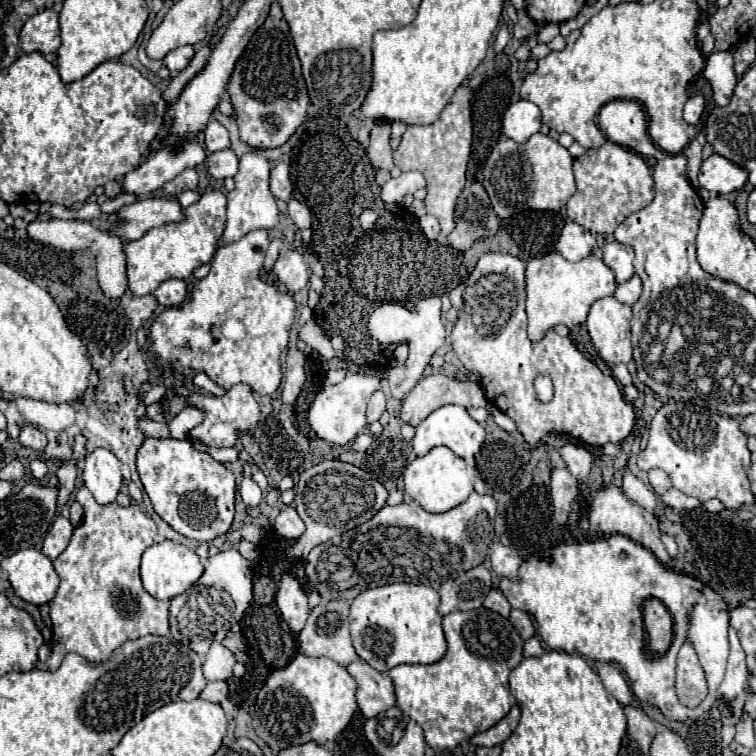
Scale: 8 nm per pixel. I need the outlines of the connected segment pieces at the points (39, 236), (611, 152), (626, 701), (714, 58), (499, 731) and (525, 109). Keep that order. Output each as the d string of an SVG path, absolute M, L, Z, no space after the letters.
M43 220L43 222L31 222L27 226L27 234L31 240L39 240L43 244L49 244L57 250L65 250L65 252L73 252L73 250L81 250L81 248L89 248L93 250L93 254L97 256L99 262L99 284L101 290L109 296L109 298L121 298L125 288L127 288L127 274L125 274L125 252L123 252L123 242L113 236L107 234L103 230L97 230L95 226L91 226L91 222L83 222L83 220Z
M615 142L587 150L573 162L577 192L567 202L567 216L585 226L591 234L613 234L615 228L633 212L645 208L653 200L653 176L647 164L633 150Z
M597 664L597 672L605 684L605 688L619 700L619 704L623 706L635 706L635 700L633 700L633 694L623 678L623 674L611 666L611 664Z
M721 52L709 54L703 76L711 82L715 104L727 106L731 102L731 96L733 96L735 84L737 84L731 54L721 54Z
M513 706L511 712L501 722L497 722L493 728L475 734L471 738L471 744L473 746L485 746L485 748L503 744L511 736L511 732L517 728L517 724L519 724L519 706Z
M529 100L513 102L503 114L503 134L515 142L525 142L541 130L541 112Z

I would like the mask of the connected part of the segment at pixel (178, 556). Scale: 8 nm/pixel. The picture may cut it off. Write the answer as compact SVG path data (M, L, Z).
M171 540L157 542L157 544L149 546L141 558L143 586L157 600L171 600L171 598L183 594L201 578L201 574L203 574L203 564L199 560L199 556L195 554L195 550L191 550L189 546L179 544L179 542L171 542Z

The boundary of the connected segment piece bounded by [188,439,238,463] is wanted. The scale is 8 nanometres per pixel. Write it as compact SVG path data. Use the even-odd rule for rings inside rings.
M188 439L189 442L192 443L192 445L200 451L207 452L210 454L215 460L225 463L225 462L233 462L238 460L238 452L235 448L212 448L204 445L201 442L192 442Z

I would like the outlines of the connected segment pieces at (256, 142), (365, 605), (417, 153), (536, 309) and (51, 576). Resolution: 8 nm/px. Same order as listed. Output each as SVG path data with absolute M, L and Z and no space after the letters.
M279 2L271 4L265 24L255 32L231 74L227 94L237 114L241 140L255 148L277 148L285 144L305 120L309 96L301 76L301 64L283 18Z
M387 584L387 586L381 586L381 588L373 588L373 590L365 590L361 592L353 604L351 604L351 612L349 612L349 620L351 620L351 640L353 640L353 646L355 646L355 652L359 654L359 658L363 658L369 666L373 666L375 670L379 672L389 672L391 668L399 666L399 664L435 664L439 662L445 652L447 652L447 640L445 640L445 634L443 634L443 626L441 626L441 614L437 612L439 608L439 592L431 586L423 586L423 584Z
M459 86L443 108L441 116L429 124L407 126L401 144L395 150L395 166L401 170L419 170L427 180L427 196L425 196L425 212L435 216L441 224L441 234L449 234L453 230L453 210L455 200L461 194L466 183L467 164L471 156L473 124L471 124L471 88Z
M549 252L541 258L531 258L527 262L525 284L527 284L527 316L529 316L527 332L533 342L541 340L543 334L557 324L565 324L569 328L585 324L591 304L599 298L613 296L617 288L613 270L605 266L601 258L589 254L579 262L569 262L559 252Z
M25 548L1 562L1 568L9 574L9 582L19 598L31 604L49 602L57 588L59 576L53 562L37 548Z

